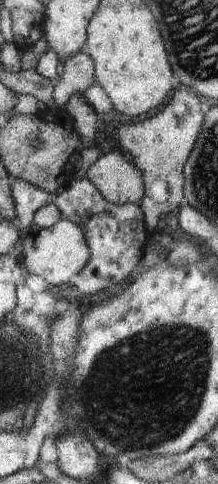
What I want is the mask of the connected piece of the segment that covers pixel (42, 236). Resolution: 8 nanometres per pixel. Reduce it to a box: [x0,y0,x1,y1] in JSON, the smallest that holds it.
[16,217,89,286]

